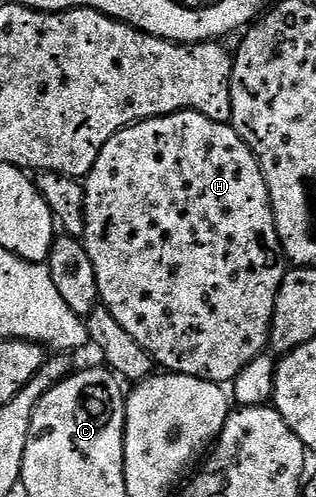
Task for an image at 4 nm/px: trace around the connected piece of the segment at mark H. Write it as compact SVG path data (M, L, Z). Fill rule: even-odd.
M196 110L163 112L132 121L118 130L101 148L97 164L87 173L83 182L85 192L85 220L83 221L83 247L93 260L93 272L97 272L97 288L102 305L113 312L113 316L139 344L151 353L164 371L188 374L220 384L234 383L235 378L255 358L268 349L271 340L277 292L286 276L289 263L277 232L277 224L271 207L271 196L263 169L255 153L243 143L243 138L234 126L218 118L199 114Z

